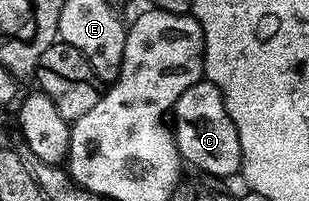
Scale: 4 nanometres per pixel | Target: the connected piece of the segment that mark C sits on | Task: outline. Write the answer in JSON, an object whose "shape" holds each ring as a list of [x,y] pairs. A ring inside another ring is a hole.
{"shape":[[[201,81],[190,85],[190,89],[186,89],[186,93],[178,97],[170,112],[170,130],[176,137],[180,158],[187,166],[189,163],[190,166],[197,167],[208,175],[217,175],[220,179],[241,170],[240,131],[228,116],[224,94],[212,83]]]}

